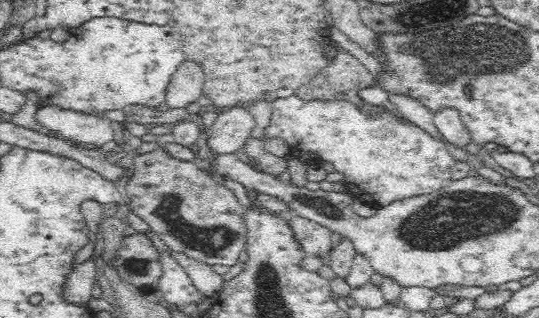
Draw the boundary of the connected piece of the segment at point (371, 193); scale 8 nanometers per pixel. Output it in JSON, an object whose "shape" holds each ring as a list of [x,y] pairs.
{"shape":[[[295,94],[269,102],[267,121],[271,121],[271,124],[265,128],[265,138],[281,138],[291,146],[295,157],[300,157],[301,154],[317,154],[322,160],[320,162],[333,164],[333,170],[345,176],[346,188],[349,188],[350,194],[371,206],[431,192],[441,188],[452,177],[450,171],[456,161],[449,153],[449,148],[413,122],[408,120],[404,124],[395,119],[385,106],[375,107],[375,110],[367,113],[354,101],[326,98],[303,100]]]}

